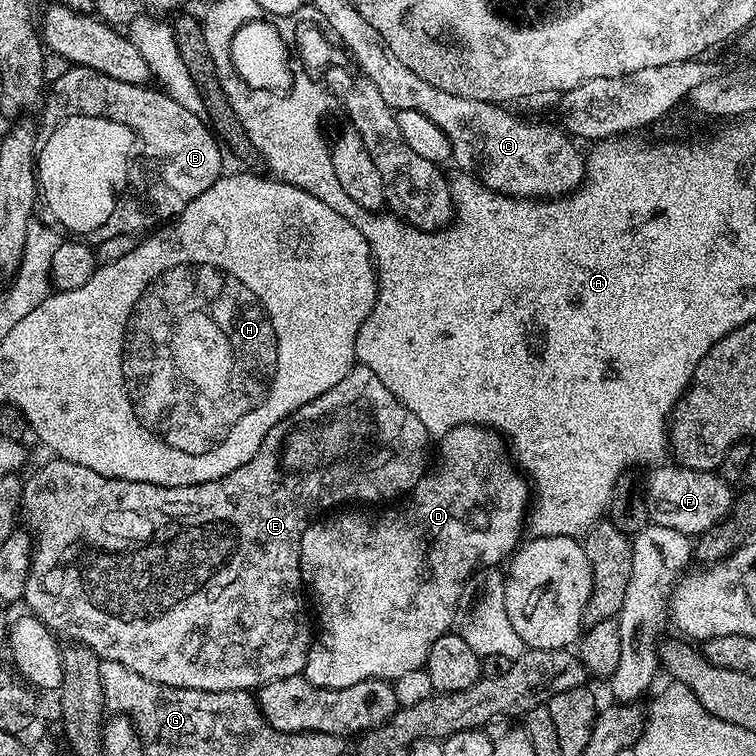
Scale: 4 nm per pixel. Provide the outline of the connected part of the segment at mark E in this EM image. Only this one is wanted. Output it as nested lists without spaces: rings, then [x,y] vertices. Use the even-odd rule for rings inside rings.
[[[357,363],[346,374],[346,378],[338,382],[338,386],[326,390],[326,394],[314,398],[314,402],[302,406],[278,422],[278,426],[274,426],[274,430],[262,438],[258,454],[254,454],[246,466],[238,466],[238,470],[230,470],[230,474],[214,482],[202,482],[194,486],[158,486],[146,482],[130,482],[94,474],[94,470],[86,470],[86,466],[78,466],[74,462],[48,458],[52,460],[46,461],[22,484],[22,516],[23,519],[24,516],[28,519],[29,526],[36,531],[32,561],[24,582],[23,603],[28,603],[27,611],[37,616],[57,637],[65,636],[68,642],[89,648],[101,660],[122,662],[122,666],[142,674],[142,678],[167,688],[243,692],[259,690],[263,684],[278,678],[299,676],[306,666],[308,649],[314,639],[314,624],[309,609],[308,612],[304,609],[305,586],[300,574],[302,534],[313,520],[337,506],[347,505],[344,504],[347,500],[365,500],[368,504],[379,505],[381,502],[392,502],[407,496],[424,477],[430,460],[428,443],[430,437],[426,426],[422,426],[422,422],[418,422],[418,418],[414,418],[414,414],[410,414],[410,410],[406,410],[406,406],[402,406],[402,402],[398,402],[390,390],[386,390],[386,386],[382,386],[374,370],[370,370],[367,364]]]

